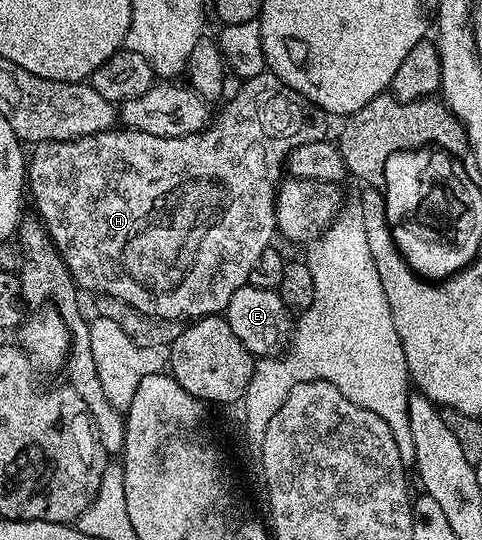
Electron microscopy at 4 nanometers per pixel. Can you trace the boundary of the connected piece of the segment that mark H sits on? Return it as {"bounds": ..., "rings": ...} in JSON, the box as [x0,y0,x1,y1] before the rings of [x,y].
{"bounds":[26,71,329,300],"rings":[[[265,71],[241,80],[239,84],[240,90],[225,103],[224,110],[220,114],[216,113],[211,124],[198,133],[178,138],[158,138],[156,135],[144,134],[140,130],[113,127],[104,133],[86,135],[73,141],[42,141],[33,148],[36,149],[33,153],[31,150],[30,160],[26,165],[26,189],[30,194],[31,204],[32,201],[36,204],[35,212],[52,237],[57,252],[63,256],[64,264],[72,272],[73,281],[81,290],[93,289],[93,294],[106,296],[120,293],[118,299],[124,300],[126,297],[140,297],[144,289],[152,289],[152,293],[156,293],[156,289],[168,289],[168,285],[176,285],[176,277],[180,277],[179,272],[183,265],[184,251],[193,250],[195,245],[199,244],[200,236],[203,236],[203,224],[206,223],[208,216],[211,216],[212,208],[216,205],[216,189],[212,189],[212,181],[208,181],[208,173],[212,173],[212,169],[200,169],[200,153],[208,153],[208,149],[216,153],[216,141],[220,141],[224,133],[228,133],[228,137],[232,137],[232,133],[236,133],[236,137],[292,137],[292,141],[302,141],[304,144],[323,141],[329,136],[329,114],[314,103],[310,103],[310,99],[298,95],[298,91],[294,91],[286,83],[282,83],[282,79],[278,79],[275,73]]]}

